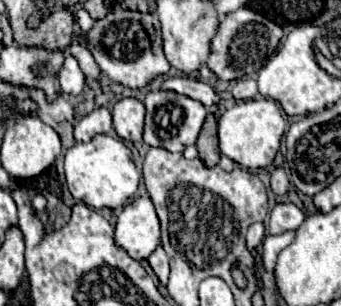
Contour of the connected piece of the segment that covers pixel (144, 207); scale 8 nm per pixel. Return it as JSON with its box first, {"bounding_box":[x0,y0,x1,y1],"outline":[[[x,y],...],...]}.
{"bounding_box":[114,198,160,260],"outline":[[[136,198],[128,206],[124,206],[114,228],[114,240],[116,240],[116,246],[124,248],[124,252],[128,252],[128,256],[132,256],[134,260],[146,260],[158,248],[160,224],[158,224],[158,216],[150,198]]]}

